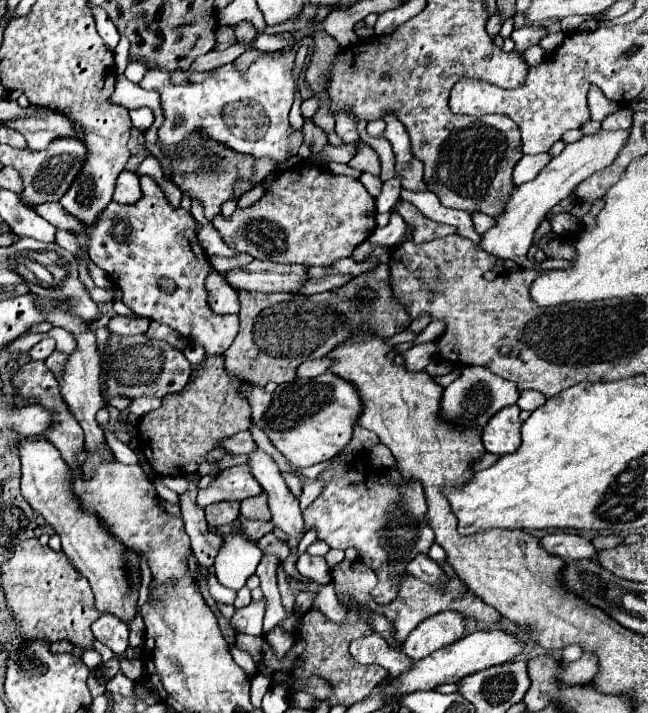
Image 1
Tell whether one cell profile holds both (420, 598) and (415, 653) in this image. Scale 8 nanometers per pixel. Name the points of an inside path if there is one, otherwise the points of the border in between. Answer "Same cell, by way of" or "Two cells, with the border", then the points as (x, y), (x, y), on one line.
Two cells, with the border (400, 647), (424, 619), (436, 615), (436, 613), (454, 610), (459, 611), (467, 618)

